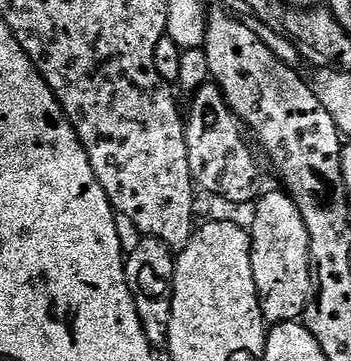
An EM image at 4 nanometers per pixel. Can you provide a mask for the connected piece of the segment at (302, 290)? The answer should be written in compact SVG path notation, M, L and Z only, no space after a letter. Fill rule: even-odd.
M266 190L254 204L253 219L249 222L252 239L252 270L255 272L255 285L260 309L268 324L281 324L300 320L312 298L312 273L310 271L310 236L303 222L302 212L292 197L284 190Z

